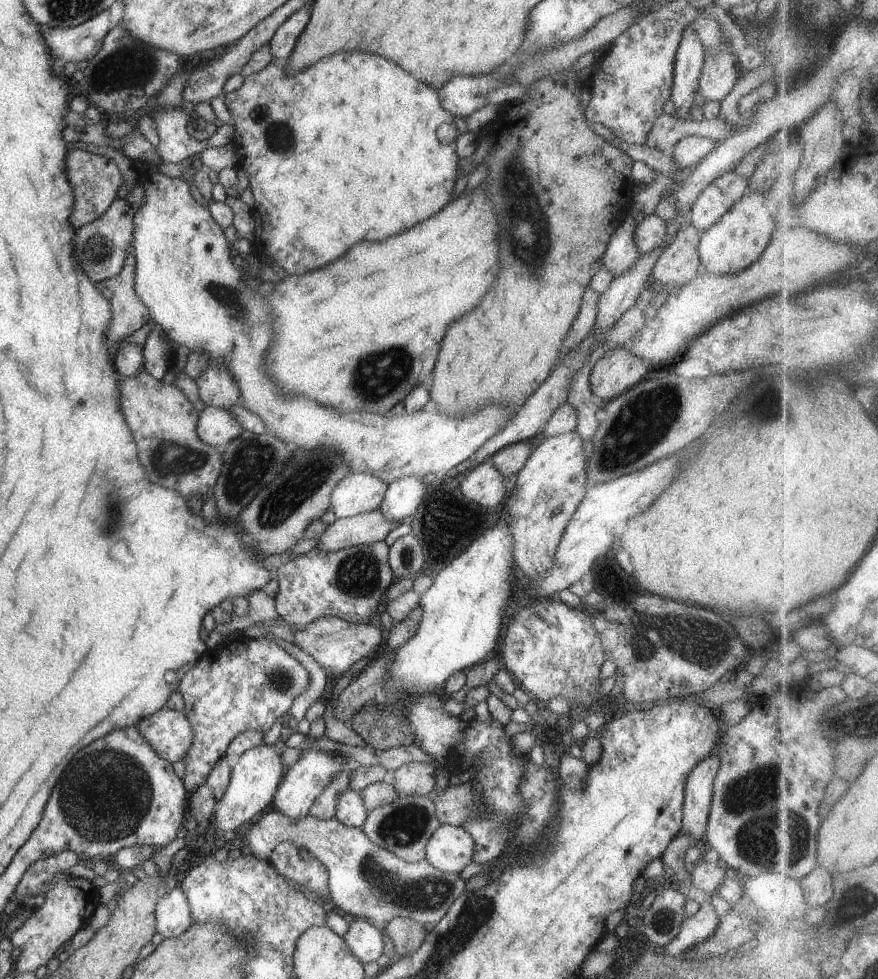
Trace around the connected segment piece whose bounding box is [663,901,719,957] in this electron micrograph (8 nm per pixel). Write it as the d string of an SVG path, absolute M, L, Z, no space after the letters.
M704 901L696 914L686 917L682 926L680 927L680 932L677 934L677 937L669 942L664 947L664 955L668 955L671 957L676 957L682 954L684 951L691 951L692 945L701 943L705 941L708 937L711 937L714 932L716 932L717 926L719 925L719 916L714 909L712 903L708 901Z

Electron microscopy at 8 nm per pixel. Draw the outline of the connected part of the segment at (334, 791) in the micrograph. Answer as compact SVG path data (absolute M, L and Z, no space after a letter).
M340 757L343 762L339 775L320 793L318 799L310 807L309 815L317 819L334 819L339 792L346 790L349 787L350 777L353 770L356 768L356 763L348 758Z

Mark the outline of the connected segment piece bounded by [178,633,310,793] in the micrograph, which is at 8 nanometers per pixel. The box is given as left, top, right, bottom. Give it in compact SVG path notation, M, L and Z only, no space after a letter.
M241 637L235 641L227 642L223 647L218 647L211 653L204 653L198 662L185 672L181 678L178 691L184 700L184 714L192 725L193 743L191 750L185 756L185 776L183 783L189 793L195 791L206 782L214 765L226 754L232 739L244 731L258 731L266 733L292 708L296 696L300 696L310 686L308 670L294 656L291 656L282 646L266 637L260 638Z

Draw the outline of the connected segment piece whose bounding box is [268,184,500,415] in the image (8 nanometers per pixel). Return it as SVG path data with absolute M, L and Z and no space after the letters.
M481 185L467 193L462 193L459 197L450 201L440 212L426 219L422 224L416 224L414 228L400 232L398 236L392 236L384 242L360 242L354 248L350 248L346 252L346 256L342 256L340 260L308 272L306 276L285 275L282 282L278 281L276 290L270 296L270 304L272 304L272 316L276 320L276 340L272 344L272 352L268 352L268 360L270 360L270 372L274 374L276 382L282 384L282 388L286 392L296 392L296 394L304 394L324 406L332 406L338 412L362 412L376 413L384 415L398 402L402 402L412 392L416 385L428 383L432 374L442 339L446 336L450 324L464 316L464 312L470 312L472 308L476 308L476 304L480 304L482 296L488 292L488 288L494 284L496 274L500 270L500 242L498 242L498 218L496 218L496 208L494 202L488 198L488 194L484 192L485 188Z

